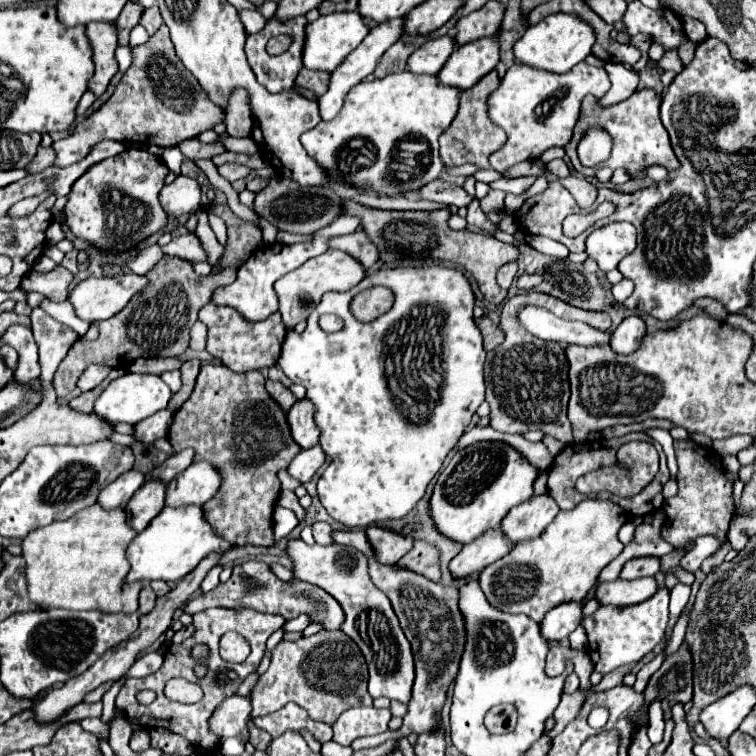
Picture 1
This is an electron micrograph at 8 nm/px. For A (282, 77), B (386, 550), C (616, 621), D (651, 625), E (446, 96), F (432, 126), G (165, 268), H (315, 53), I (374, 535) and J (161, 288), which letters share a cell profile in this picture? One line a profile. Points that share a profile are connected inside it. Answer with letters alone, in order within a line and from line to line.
A
B I
C D
E F
G J
H

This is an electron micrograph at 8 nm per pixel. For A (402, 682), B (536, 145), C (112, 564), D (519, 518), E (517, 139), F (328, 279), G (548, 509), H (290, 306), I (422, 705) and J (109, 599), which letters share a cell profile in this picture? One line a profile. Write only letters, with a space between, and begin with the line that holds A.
A
B E
C J
D G
F H
I

